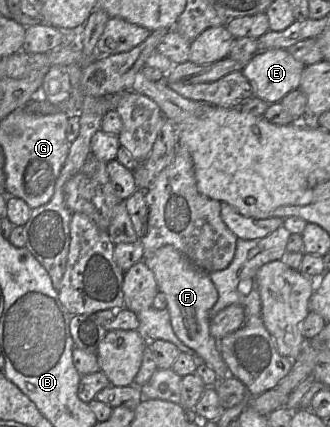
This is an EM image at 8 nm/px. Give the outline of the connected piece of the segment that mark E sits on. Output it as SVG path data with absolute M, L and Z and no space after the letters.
M269 49L256 53L241 72L253 86L256 98L274 104L299 88L305 67L287 49Z

